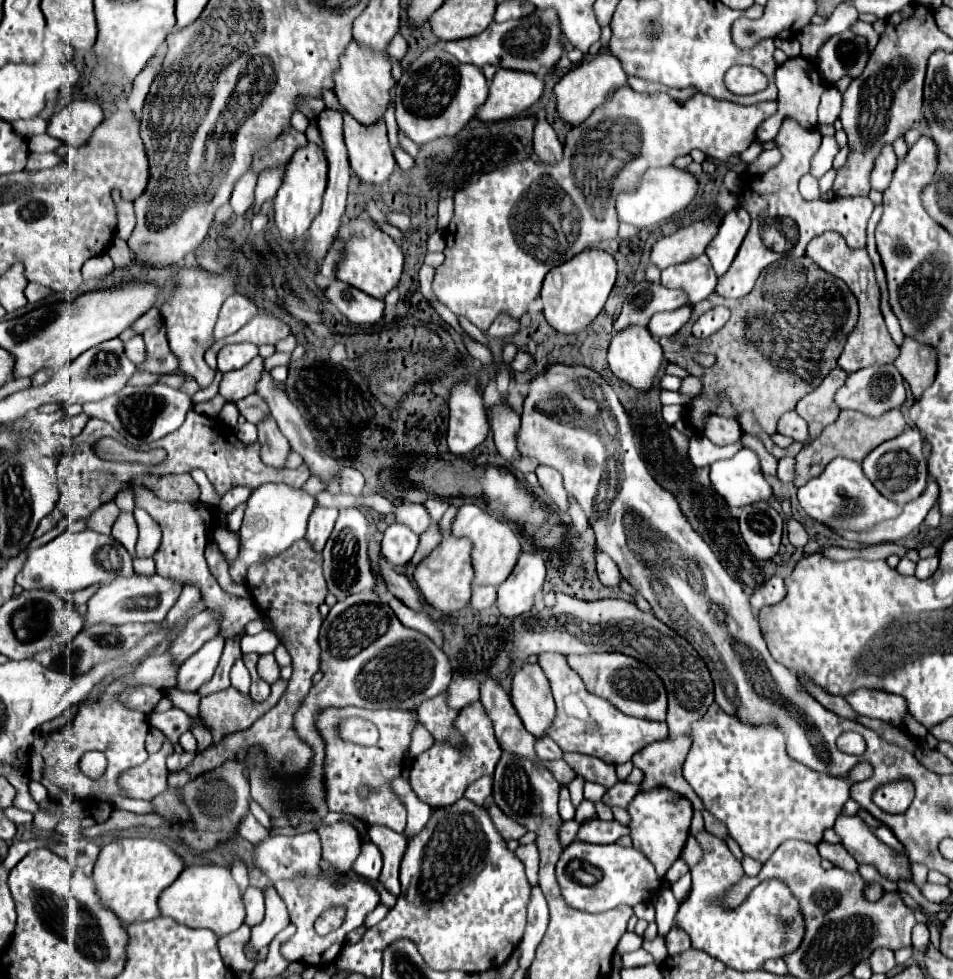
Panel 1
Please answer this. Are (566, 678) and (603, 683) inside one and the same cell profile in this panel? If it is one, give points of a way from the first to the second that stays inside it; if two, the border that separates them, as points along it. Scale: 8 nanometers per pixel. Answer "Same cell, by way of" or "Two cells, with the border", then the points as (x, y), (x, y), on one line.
Two cells, with the border (565, 656), (567, 664), (573, 670), (576, 670), (576, 673), (584, 680), (588, 691), (606, 699), (606, 701), (609, 701), (626, 715), (645, 719)

